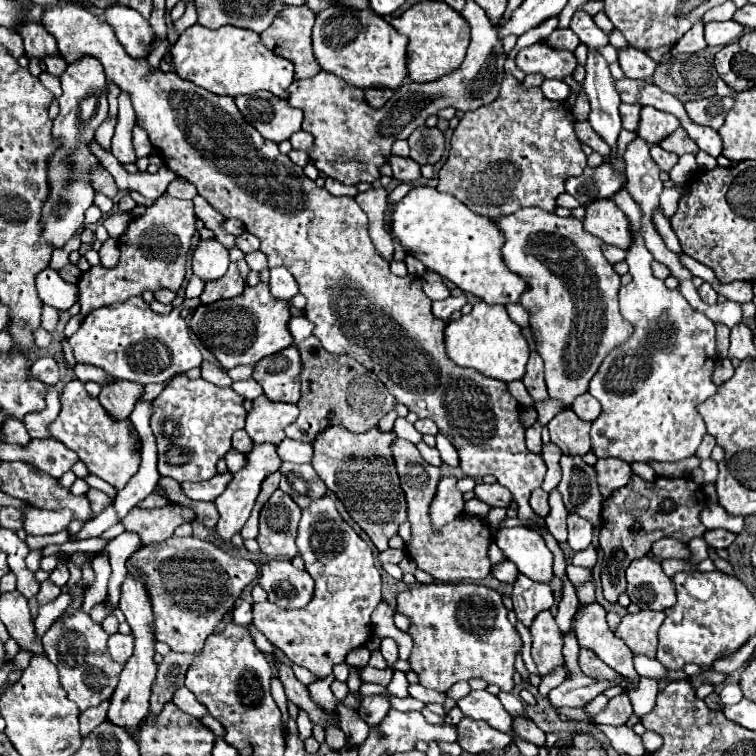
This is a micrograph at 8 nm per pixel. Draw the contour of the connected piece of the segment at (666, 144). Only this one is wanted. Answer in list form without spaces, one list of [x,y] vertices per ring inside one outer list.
[[[680,127],[676,129],[672,135],[668,135],[662,143],[660,143],[662,149],[670,151],[670,153],[676,153],[676,155],[684,155],[684,153],[698,153],[698,145],[688,137],[688,133]]]

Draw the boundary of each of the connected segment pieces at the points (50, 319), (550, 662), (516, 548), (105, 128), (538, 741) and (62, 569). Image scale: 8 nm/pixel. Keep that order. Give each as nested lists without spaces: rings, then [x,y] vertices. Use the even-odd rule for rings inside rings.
[[[43,304],[43,311],[41,316],[41,326],[49,333],[52,333],[58,323],[59,316],[57,310],[47,304]]]
[[[542,611],[534,619],[530,633],[532,633],[532,659],[538,667],[538,673],[548,675],[558,667],[564,667],[566,663],[562,655],[564,635],[560,633],[550,611]]]
[[[502,527],[496,533],[496,545],[504,551],[506,559],[516,563],[520,573],[528,579],[538,583],[552,581],[554,557],[536,531],[528,527]]]
[[[108,115],[104,119],[104,123],[98,127],[96,131],[96,141],[104,147],[104,149],[110,149],[110,141],[112,141],[112,135],[114,135],[114,127],[116,127],[116,117]]]
[[[514,719],[514,729],[518,731],[518,735],[522,739],[528,739],[530,743],[538,745],[538,747],[546,747],[546,733],[540,731],[530,719]]]
[[[60,561],[60,563],[58,563],[58,567],[50,573],[50,581],[54,581],[54,583],[56,583],[56,585],[60,585],[60,587],[64,587],[64,585],[68,583],[68,579],[70,579],[68,567],[66,567],[66,563],[64,563],[64,561]]]

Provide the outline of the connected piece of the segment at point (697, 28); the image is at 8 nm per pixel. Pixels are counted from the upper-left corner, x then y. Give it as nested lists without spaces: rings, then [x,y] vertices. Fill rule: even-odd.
[[[696,23],[674,47],[674,55],[676,53],[696,53],[700,49],[704,49],[708,43],[704,39],[704,23]]]

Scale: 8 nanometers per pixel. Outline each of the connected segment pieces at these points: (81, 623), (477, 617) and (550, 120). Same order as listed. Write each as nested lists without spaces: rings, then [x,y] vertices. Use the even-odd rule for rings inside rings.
[[[76,609],[66,617],[54,621],[54,625],[42,637],[46,657],[58,667],[60,683],[66,689],[70,701],[74,701],[80,711],[86,711],[88,707],[98,707],[104,701],[102,693],[114,693],[118,685],[122,665],[108,655],[106,641],[108,633],[82,609]]]
[[[434,583],[434,585],[416,585],[396,597],[396,611],[410,619],[408,635],[412,635],[414,647],[408,657],[410,669],[418,675],[422,687],[446,693],[454,683],[462,679],[480,677],[486,683],[496,683],[502,691],[510,693],[514,689],[512,673],[516,653],[522,649],[522,639],[514,625],[508,621],[508,611],[502,603],[502,595],[490,587],[476,583]]]
[[[504,73],[500,93],[492,103],[476,111],[468,111],[460,119],[450,146],[448,158],[438,173],[438,189],[454,195],[474,213],[490,219],[512,215],[524,207],[540,207],[542,211],[554,213],[558,207],[558,195],[566,191],[566,179],[580,175],[586,167],[586,155],[574,133],[574,117],[570,109],[564,103],[546,99],[540,87],[524,87],[512,73]]]

